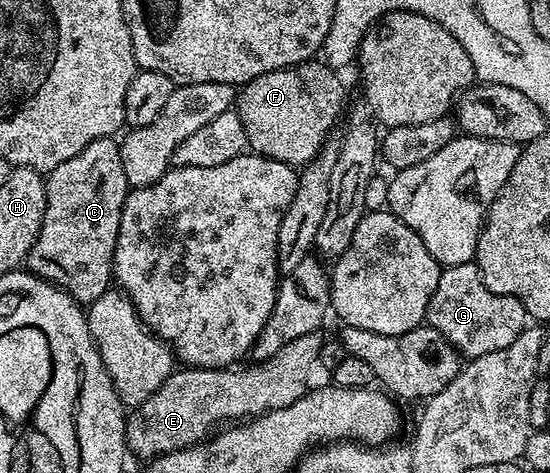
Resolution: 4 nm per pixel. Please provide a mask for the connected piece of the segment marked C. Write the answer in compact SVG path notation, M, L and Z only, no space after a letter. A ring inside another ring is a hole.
M105 136L96 138L96 142L88 142L76 158L68 158L68 162L60 162L45 177L46 209L44 222L40 226L40 234L26 256L25 267L34 275L63 288L73 300L83 306L89 306L100 298L100 294L111 291L114 280L114 251L116 238L120 234L120 218L122 207L126 201L126 193L131 191L130 184L124 178L124 166L120 163L119 141Z

